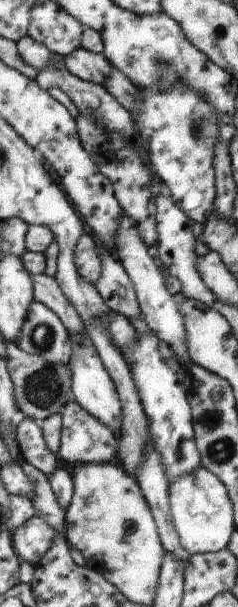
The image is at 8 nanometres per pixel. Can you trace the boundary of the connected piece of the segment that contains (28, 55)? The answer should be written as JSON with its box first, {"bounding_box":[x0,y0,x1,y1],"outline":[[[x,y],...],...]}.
{"bounding_box":[16,34,65,72],"outline":[[[29,34],[23,36],[16,42],[17,50],[25,64],[32,66],[37,72],[45,67],[52,65],[59,69],[65,69],[65,58],[61,55],[51,52],[42,42],[36,41]]]}

